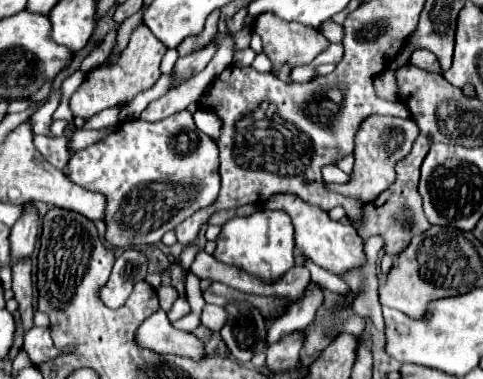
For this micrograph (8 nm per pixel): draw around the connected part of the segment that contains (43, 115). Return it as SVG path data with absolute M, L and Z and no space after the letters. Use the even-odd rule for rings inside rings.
M54 89L54 91L50 93L48 101L30 117L34 135L54 137L54 135L50 133L50 125L52 125L52 115L54 115L54 111L56 111L58 105L60 105L60 99L62 99L62 89Z

